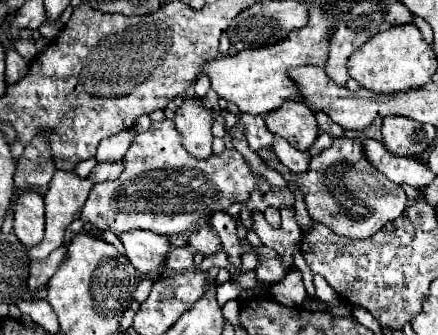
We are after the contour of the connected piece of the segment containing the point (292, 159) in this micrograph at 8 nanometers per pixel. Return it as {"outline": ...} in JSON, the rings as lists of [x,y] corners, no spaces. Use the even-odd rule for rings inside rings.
{"outline":[[[275,138],[275,144],[271,146],[273,152],[277,154],[277,158],[281,160],[283,166],[287,166],[291,172],[295,174],[301,174],[301,172],[307,172],[309,168],[309,162],[311,162],[311,154],[309,152],[301,152],[297,148],[293,148],[287,140],[283,138]]]}

